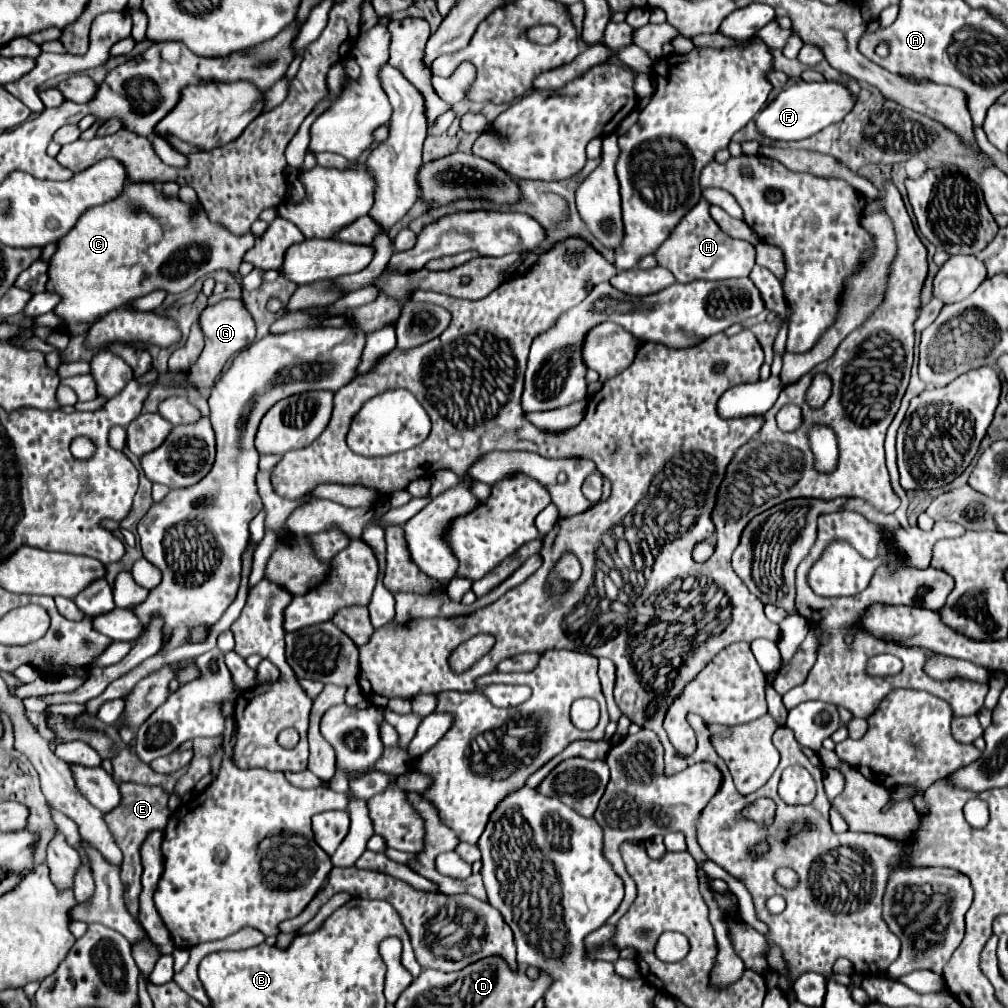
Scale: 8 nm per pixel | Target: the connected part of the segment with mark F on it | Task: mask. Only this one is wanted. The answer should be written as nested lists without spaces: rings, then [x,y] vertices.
[[[800,81],[792,87],[786,87],[772,103],[768,103],[756,117],[756,125],[770,139],[798,141],[798,139],[812,137],[824,127],[842,121],[848,115],[848,111],[852,111],[852,107],[854,107],[854,97],[844,83],[840,81],[822,81],[822,83]]]

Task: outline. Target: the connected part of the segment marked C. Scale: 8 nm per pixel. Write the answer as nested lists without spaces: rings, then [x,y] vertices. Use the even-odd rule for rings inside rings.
[[[130,183],[116,199],[112,199],[112,203],[104,203],[102,207],[92,207],[90,211],[86,211],[86,213],[78,219],[76,227],[74,227],[68,235],[64,235],[64,239],[58,241],[58,251],[56,251],[54,257],[50,259],[50,269],[48,269],[50,279],[48,279],[48,285],[46,285],[46,287],[48,287],[48,291],[62,295],[60,305],[54,309],[56,315],[60,315],[60,317],[66,319],[66,325],[64,325],[62,329],[68,327],[68,333],[70,333],[70,335],[80,335],[80,333],[88,331],[90,325],[92,325],[98,317],[104,317],[106,313],[110,313],[112,309],[122,307],[124,303],[130,303],[130,301],[134,301],[134,299],[138,299],[138,297],[144,297],[144,295],[148,295],[148,293],[152,293],[152,291],[156,291],[156,289],[166,291],[168,295],[182,293],[182,291],[186,291],[188,287],[192,287],[200,277],[204,277],[204,275],[208,275],[208,273],[214,273],[214,271],[218,271],[218,269],[230,271],[230,273],[234,275],[236,283],[238,283],[240,289],[242,289],[242,275],[238,273],[238,267],[240,267],[240,263],[242,263],[244,253],[254,247],[254,239],[256,239],[256,237],[252,235],[251,231],[244,233],[244,235],[232,235],[232,233],[230,233],[226,227],[222,227],[220,223],[210,221],[208,215],[206,215],[206,211],[204,211],[202,207],[198,209],[198,213],[192,213],[192,205],[180,201],[178,197],[172,199],[172,197],[162,195],[162,191],[158,191],[152,183]]]

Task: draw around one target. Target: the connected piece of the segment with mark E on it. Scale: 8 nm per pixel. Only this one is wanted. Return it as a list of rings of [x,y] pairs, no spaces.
[[[124,783],[120,785],[122,801],[120,805],[104,815],[104,821],[114,835],[116,845],[124,853],[124,863],[122,863],[122,873],[120,877],[124,879],[124,901],[128,911],[138,917],[138,895],[142,891],[140,885],[140,875],[142,875],[142,863],[140,863],[140,845],[146,839],[146,835],[154,829],[164,829],[168,819],[170,819],[170,809],[168,809],[168,791],[162,787],[148,787],[148,785],[136,785],[136,783]]]

